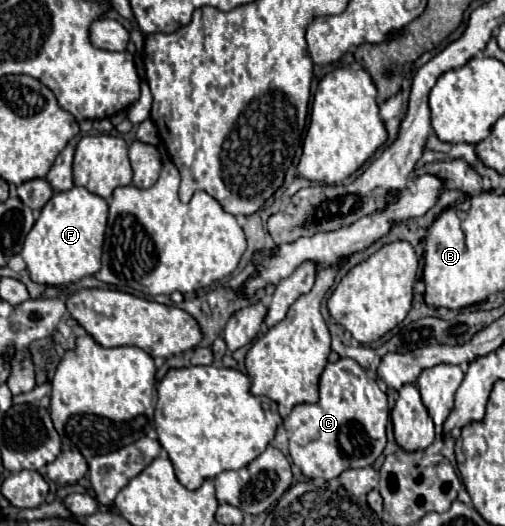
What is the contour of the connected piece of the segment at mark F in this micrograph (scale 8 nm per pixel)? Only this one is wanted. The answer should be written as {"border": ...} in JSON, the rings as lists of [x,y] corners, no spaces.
{"border":[[[83,186],[57,192],[43,206],[37,222],[25,238],[21,256],[29,276],[37,284],[69,284],[97,274],[101,266],[101,246],[107,228],[107,202]]]}

